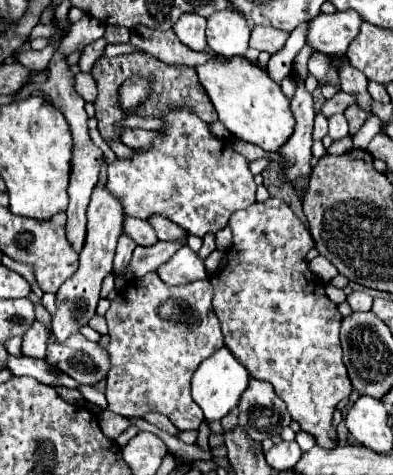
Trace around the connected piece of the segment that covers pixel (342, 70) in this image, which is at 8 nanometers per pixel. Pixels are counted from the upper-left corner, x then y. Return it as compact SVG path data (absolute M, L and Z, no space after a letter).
M342 57L342 63L340 63L340 67L338 67L338 75L340 75L340 89L346 91L346 93L356 95L358 105L372 115L372 111L370 111L370 101L372 101L372 97L370 97L370 93L368 93L368 89L366 89L368 79L364 77L364 73L358 71L358 69L354 69L354 67L346 61L346 57Z

